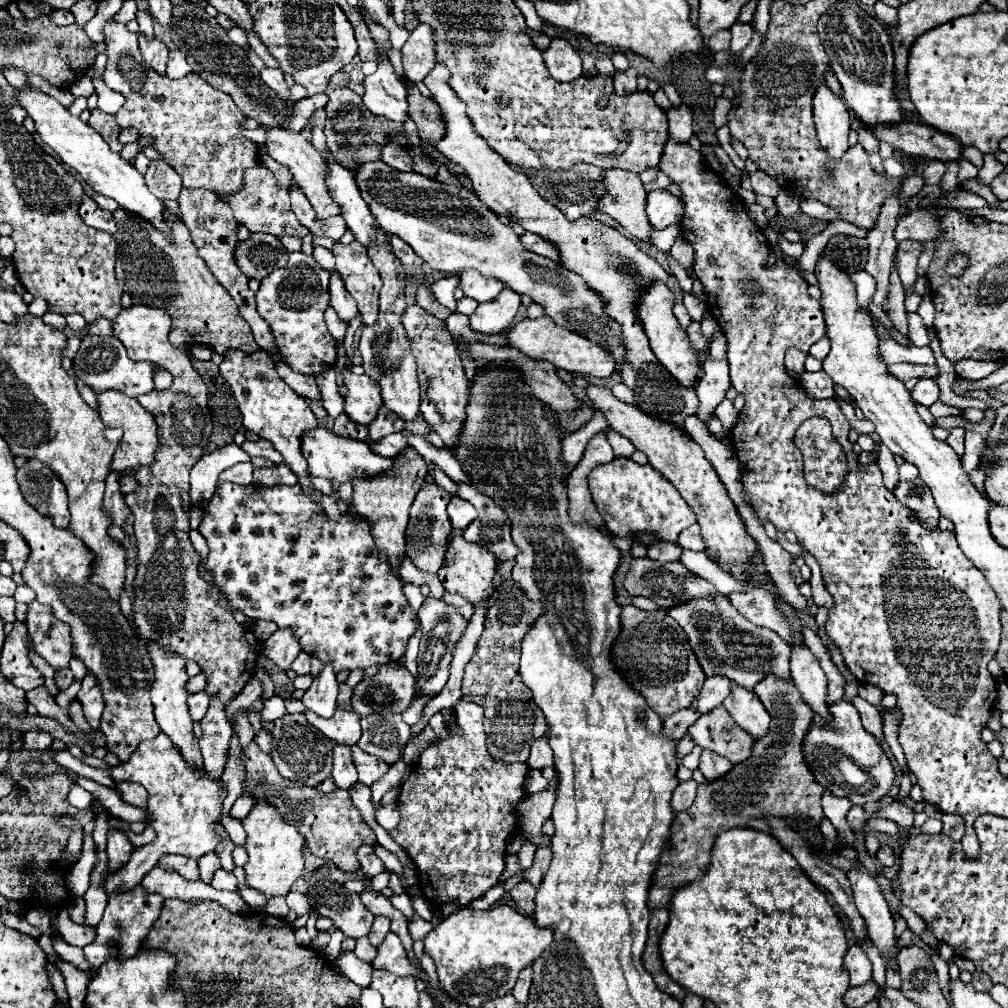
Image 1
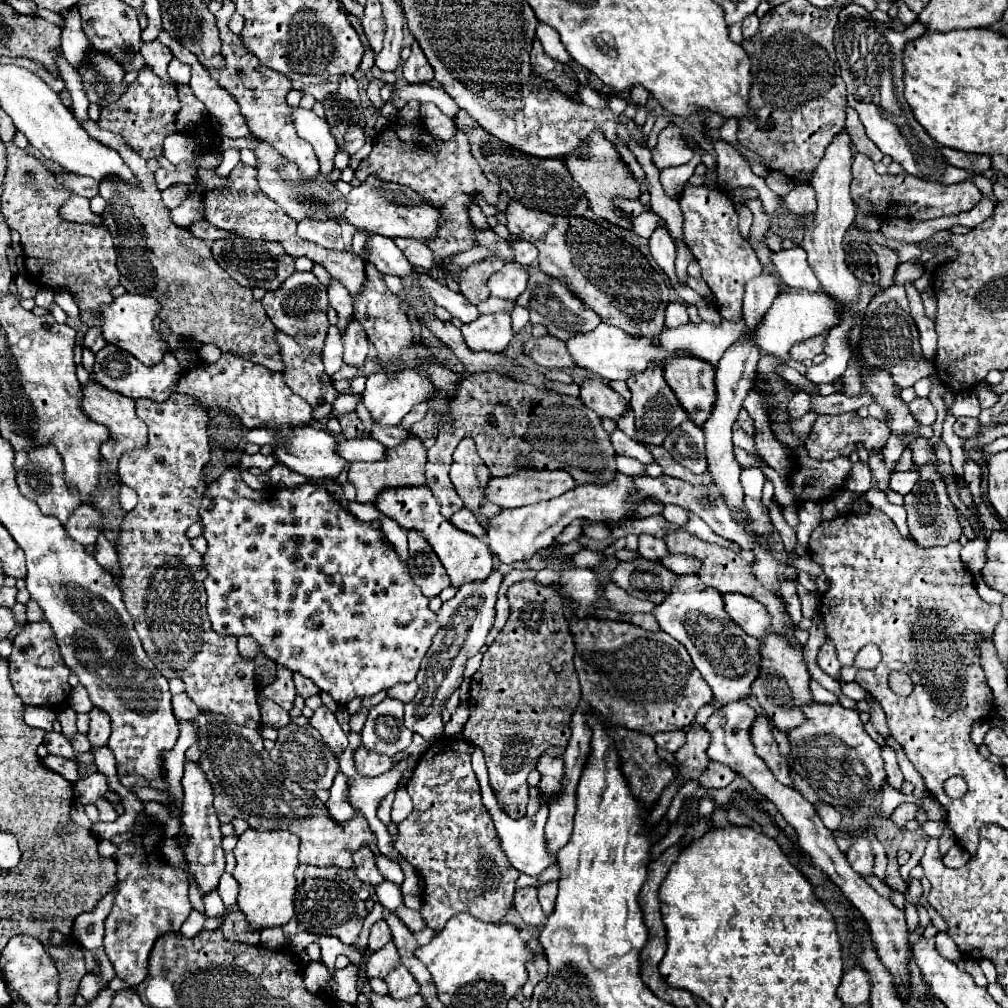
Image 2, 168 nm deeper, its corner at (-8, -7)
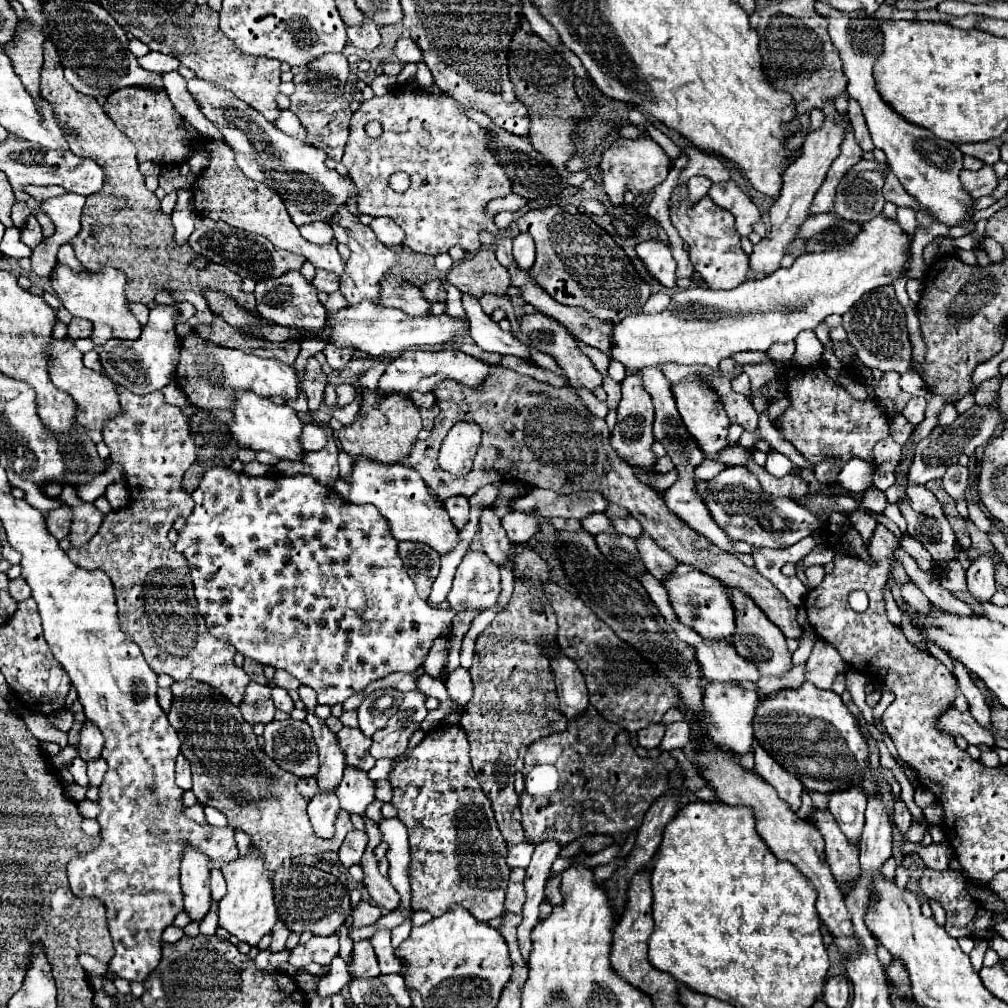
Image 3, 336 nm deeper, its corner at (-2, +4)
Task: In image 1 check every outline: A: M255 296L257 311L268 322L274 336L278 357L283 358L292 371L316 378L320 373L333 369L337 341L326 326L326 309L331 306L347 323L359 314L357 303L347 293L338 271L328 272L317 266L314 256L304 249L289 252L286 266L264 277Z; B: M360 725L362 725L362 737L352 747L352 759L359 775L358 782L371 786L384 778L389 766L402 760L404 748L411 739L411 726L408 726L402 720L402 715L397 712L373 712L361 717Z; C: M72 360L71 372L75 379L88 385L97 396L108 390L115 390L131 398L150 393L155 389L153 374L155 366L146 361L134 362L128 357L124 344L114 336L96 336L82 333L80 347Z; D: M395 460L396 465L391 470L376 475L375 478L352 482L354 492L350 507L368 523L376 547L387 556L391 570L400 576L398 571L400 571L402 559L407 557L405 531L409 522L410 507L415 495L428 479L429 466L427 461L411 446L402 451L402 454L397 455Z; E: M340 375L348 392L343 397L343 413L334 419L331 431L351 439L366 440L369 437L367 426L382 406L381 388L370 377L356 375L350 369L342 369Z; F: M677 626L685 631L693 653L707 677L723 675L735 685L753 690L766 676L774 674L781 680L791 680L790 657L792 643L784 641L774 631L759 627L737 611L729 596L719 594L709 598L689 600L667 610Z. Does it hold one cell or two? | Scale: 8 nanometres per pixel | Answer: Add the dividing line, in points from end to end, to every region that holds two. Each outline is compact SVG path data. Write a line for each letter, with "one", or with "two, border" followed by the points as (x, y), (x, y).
A: two, border (330, 272), (328, 279), (328, 301), (330, 305)
B: two, border (356, 745), (382, 760), (388, 766)
C: one
D: one
E: two, border (343, 411), (352, 421), (366, 426)
F: one

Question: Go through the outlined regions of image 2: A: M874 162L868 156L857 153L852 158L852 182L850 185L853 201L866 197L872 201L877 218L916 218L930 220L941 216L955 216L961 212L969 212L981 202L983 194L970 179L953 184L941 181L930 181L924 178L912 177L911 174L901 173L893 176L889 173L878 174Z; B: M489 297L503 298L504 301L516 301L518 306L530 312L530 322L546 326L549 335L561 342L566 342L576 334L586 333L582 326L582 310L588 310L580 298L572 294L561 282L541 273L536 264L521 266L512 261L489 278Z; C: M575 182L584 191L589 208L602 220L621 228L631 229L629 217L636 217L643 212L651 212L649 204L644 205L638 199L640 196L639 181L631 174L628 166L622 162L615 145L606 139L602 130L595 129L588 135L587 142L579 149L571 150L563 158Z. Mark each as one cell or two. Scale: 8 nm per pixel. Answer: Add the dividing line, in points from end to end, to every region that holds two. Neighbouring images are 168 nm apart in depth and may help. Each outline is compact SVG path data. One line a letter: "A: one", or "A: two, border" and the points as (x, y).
A: one
B: two, border (526, 266), (528, 273), (527, 284), (520, 295), (514, 300)
C: two, border (638, 199), (618, 196), (613, 201), (620, 210), (629, 216)

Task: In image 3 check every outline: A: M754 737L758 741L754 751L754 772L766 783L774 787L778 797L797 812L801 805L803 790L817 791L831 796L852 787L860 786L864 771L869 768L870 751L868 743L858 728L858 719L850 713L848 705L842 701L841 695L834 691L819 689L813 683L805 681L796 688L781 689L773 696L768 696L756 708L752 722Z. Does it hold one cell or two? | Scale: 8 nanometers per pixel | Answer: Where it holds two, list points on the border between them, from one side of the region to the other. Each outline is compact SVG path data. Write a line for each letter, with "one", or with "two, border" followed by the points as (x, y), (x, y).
A: two, border (758, 743), (790, 772), (804, 788)

